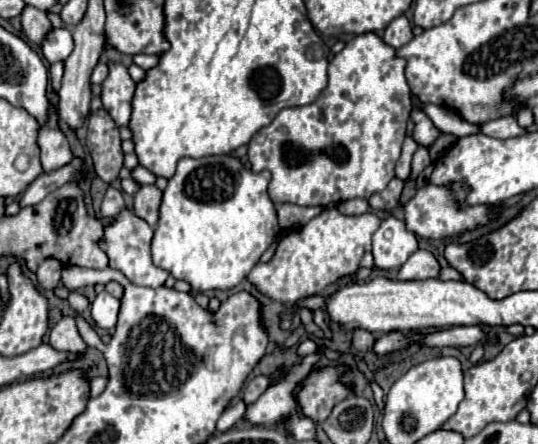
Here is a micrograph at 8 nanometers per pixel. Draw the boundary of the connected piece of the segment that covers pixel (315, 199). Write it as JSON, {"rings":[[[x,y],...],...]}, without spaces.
{"rings":[[[361,34],[347,42],[329,62],[329,84],[319,100],[309,106],[281,110],[269,126],[261,128],[251,138],[247,158],[253,172],[271,172],[267,192],[275,206],[285,202],[297,206],[327,206],[351,198],[369,200],[371,194],[385,190],[391,178],[395,178],[395,162],[401,156],[411,110],[413,104],[405,78],[405,62],[397,58],[395,48],[387,46],[377,34]]]}

